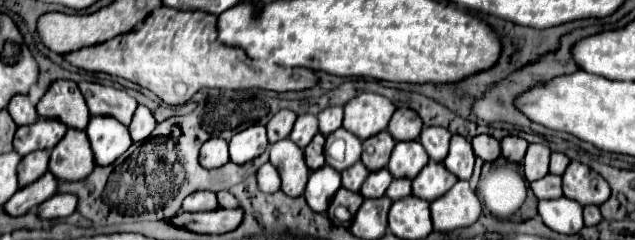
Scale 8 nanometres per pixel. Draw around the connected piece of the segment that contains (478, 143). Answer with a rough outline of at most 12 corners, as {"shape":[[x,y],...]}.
{"shape":[[490,135],[472,139],[474,153],[484,161],[500,157],[500,141]]}

